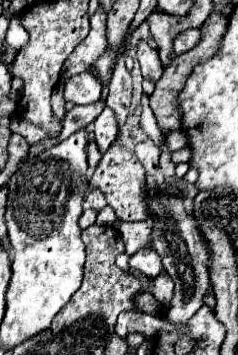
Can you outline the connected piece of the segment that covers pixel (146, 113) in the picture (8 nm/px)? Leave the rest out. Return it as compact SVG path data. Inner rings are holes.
M146 94L142 95L141 105L141 128L144 130L144 132L146 132L148 137L151 138L156 145L161 147L162 142L164 141L164 137L162 136L162 133L158 128L156 118L154 116L154 113L152 112L152 109L150 108L149 96L147 96Z

